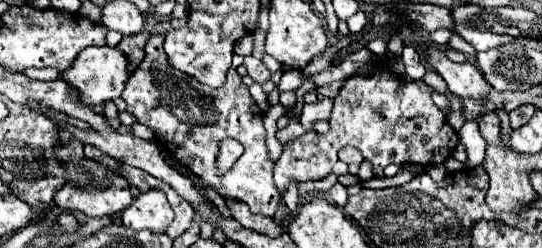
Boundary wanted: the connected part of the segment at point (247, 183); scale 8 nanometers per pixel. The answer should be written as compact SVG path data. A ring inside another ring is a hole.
M152 35L146 43L146 57L134 69L128 85L122 93L122 99L128 103L126 111L132 113L138 123L148 125L156 141L164 145L184 167L188 167L194 175L200 175L208 181L222 197L232 197L248 203L252 213L274 215L278 207L278 189L272 179L274 163L268 157L264 139L266 131L262 125L262 111L254 103L248 87L242 83L242 77L232 67L228 71L228 79L222 87L212 89L196 79L172 69L162 49L164 37ZM232 137L244 145L244 155L236 159L230 171L220 173L216 159L220 153L220 141Z

